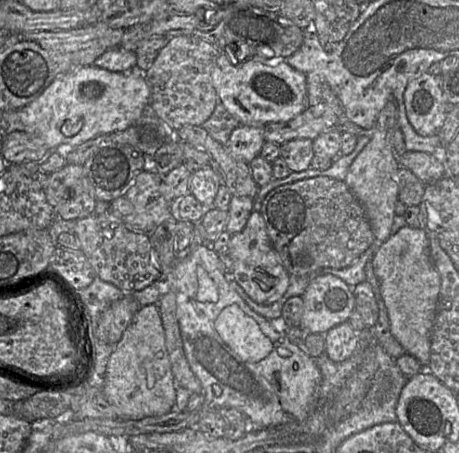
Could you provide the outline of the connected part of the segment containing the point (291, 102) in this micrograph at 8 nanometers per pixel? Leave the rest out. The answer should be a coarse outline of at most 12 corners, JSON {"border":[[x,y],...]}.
{"border":[[221,50],[218,101],[243,125],[309,107],[305,75]]}

